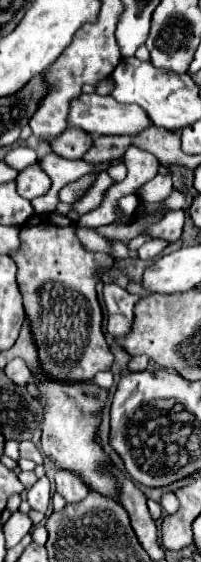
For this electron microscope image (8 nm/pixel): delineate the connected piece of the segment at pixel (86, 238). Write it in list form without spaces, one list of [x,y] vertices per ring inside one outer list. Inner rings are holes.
[[[75,225],[75,229],[77,229],[77,235],[79,235],[81,243],[85,245],[85,249],[91,249],[91,251],[103,251],[103,253],[109,253],[109,241],[107,241],[105,237],[101,237],[99,233],[95,233],[95,229],[79,229],[77,225]]]

